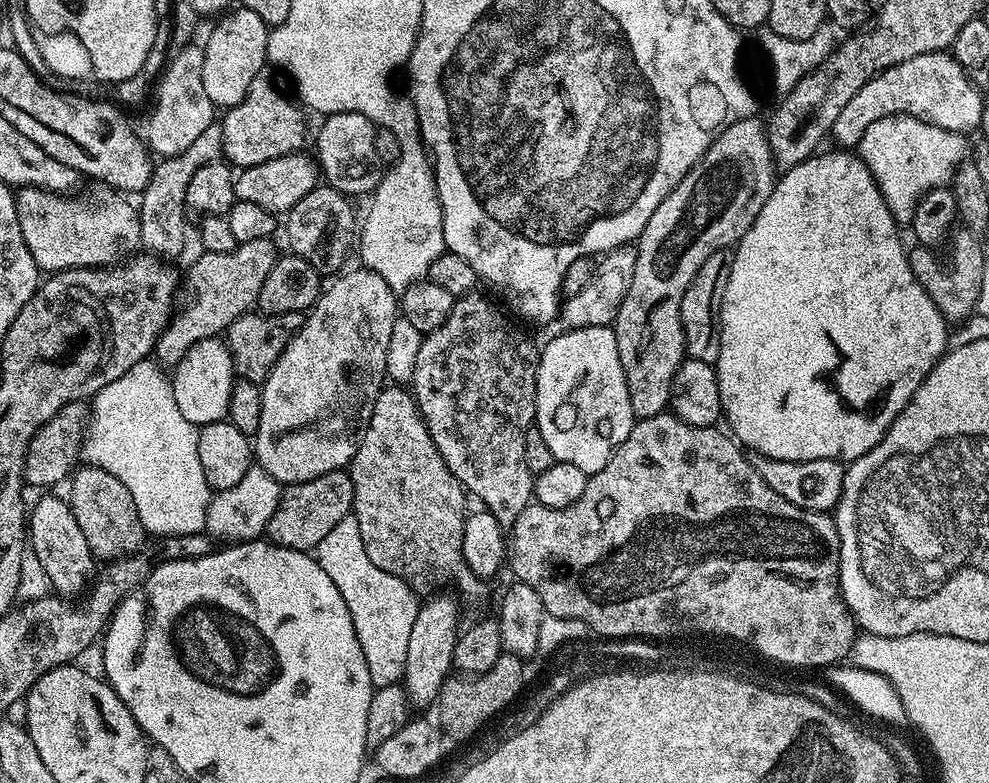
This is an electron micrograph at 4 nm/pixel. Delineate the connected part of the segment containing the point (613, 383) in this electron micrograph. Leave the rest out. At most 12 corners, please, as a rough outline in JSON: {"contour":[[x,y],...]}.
{"contour":[[615,331],[539,353],[536,418],[556,462],[610,462],[634,423]]}

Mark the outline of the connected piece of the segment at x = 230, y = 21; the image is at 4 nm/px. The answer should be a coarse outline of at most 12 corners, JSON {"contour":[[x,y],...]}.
{"contour":[[239,6],[202,44],[217,109],[244,101],[265,71],[270,26]]}

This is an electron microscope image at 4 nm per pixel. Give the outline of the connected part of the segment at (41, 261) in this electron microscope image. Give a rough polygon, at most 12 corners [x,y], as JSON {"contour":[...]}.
{"contour":[[44,188],[15,193],[48,274],[109,269],[141,247],[127,199],[91,208]]}

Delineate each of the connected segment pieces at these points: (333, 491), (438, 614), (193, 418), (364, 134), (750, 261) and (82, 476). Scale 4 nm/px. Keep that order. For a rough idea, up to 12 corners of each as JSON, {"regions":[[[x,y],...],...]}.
{"regions":[[[347,471],[281,491],[266,536],[311,553],[352,512]],[[423,601],[410,629],[402,687],[437,699],[453,671],[456,604]],[[223,339],[190,346],[170,376],[182,418],[227,417],[234,369]],[[360,112],[323,117],[315,159],[349,198],[382,175],[377,127]],[[855,151],[731,253],[722,416],[770,460],[878,446],[949,347]],[[77,467],[66,499],[93,557],[141,551],[130,490],[106,470]]]}

